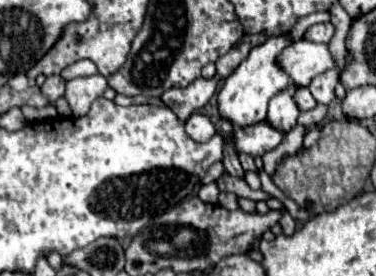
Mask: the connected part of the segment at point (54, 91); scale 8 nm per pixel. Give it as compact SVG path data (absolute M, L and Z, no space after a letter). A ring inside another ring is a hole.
M59 74L49 76L49 78L45 80L45 84L41 86L41 92L43 92L45 98L49 98L51 102L55 102L55 100L57 100L59 96L63 96L63 92L65 92L65 80L63 80L63 76L59 76Z

